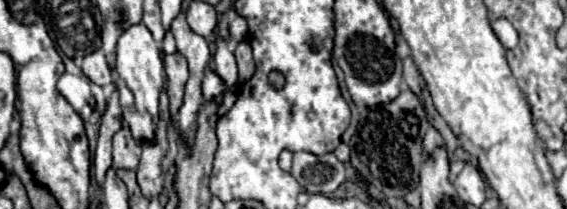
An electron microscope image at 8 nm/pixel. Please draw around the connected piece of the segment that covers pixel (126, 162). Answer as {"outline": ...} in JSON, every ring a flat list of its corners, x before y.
{"outline":[[125,124,113,138,113,166,135,170,139,164,139,156,141,156,141,146,139,142,133,140,131,130]]}

